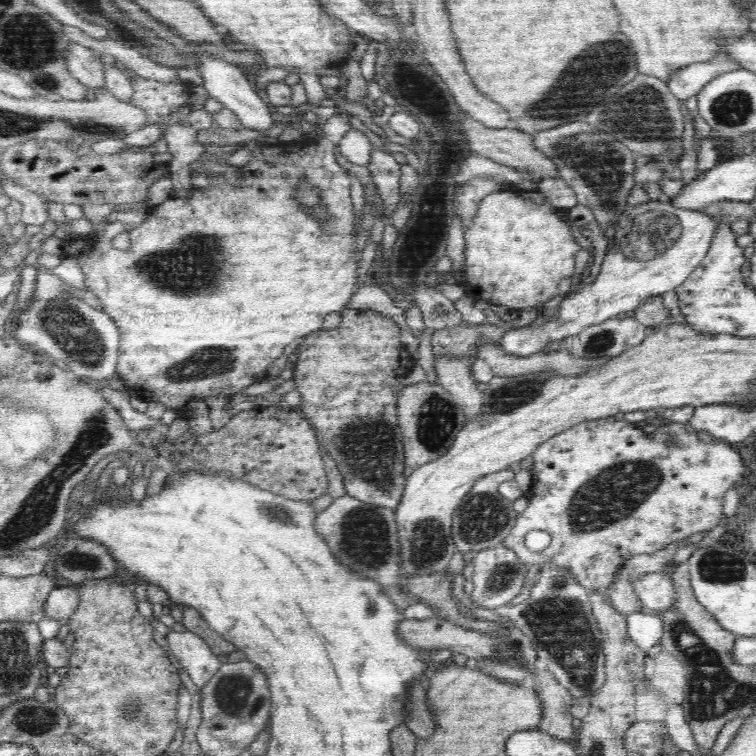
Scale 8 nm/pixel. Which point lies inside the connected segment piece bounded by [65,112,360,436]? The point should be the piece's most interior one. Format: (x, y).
(250, 273)

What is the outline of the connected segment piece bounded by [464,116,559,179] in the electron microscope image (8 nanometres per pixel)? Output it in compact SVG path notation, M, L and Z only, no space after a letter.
M468 116L464 120L464 132L468 136L467 143L470 144L474 154L478 152L478 155L482 157L490 158L504 166L516 168L519 172L527 171L536 179L544 177L559 178L558 168L554 165L554 162L534 147L533 135L524 134L524 132L515 128L492 129Z

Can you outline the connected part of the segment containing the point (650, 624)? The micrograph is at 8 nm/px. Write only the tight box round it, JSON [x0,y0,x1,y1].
[627,614,664,653]

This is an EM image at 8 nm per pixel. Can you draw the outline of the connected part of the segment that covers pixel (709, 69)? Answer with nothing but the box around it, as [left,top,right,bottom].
[667,55,740,105]

